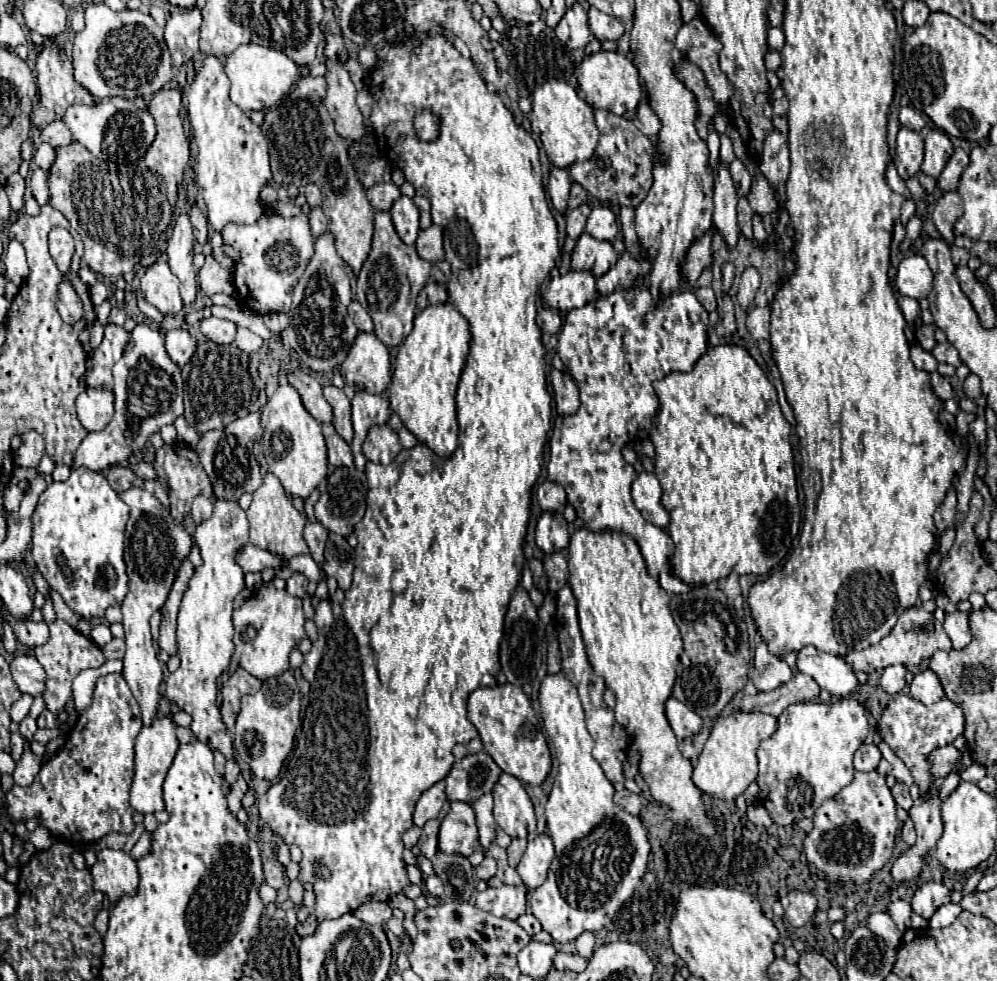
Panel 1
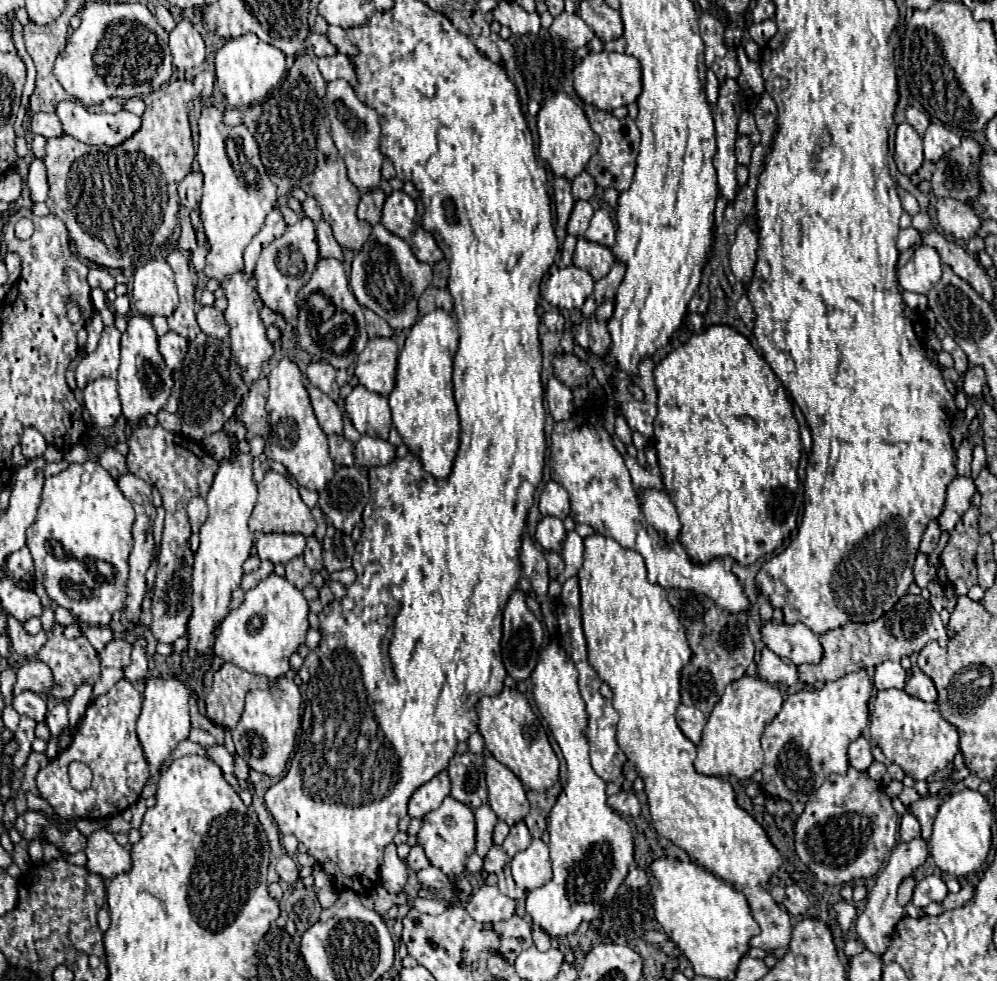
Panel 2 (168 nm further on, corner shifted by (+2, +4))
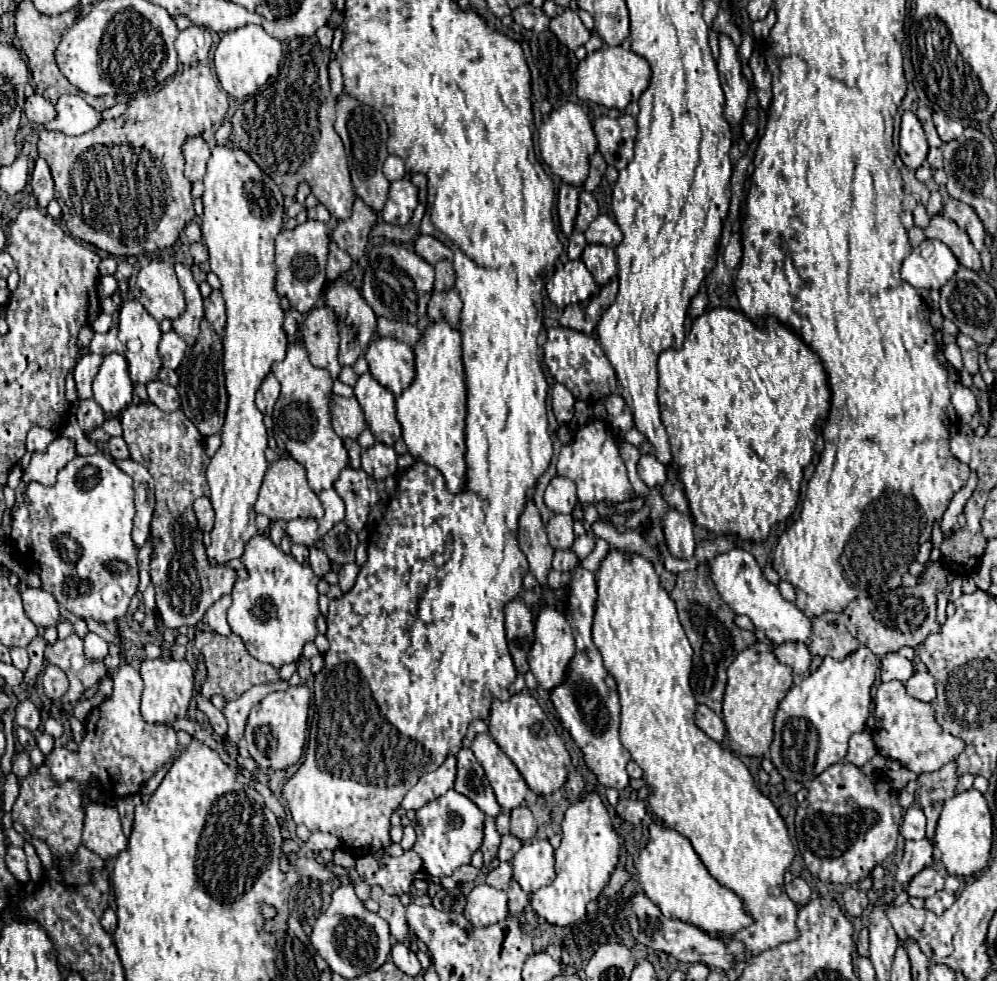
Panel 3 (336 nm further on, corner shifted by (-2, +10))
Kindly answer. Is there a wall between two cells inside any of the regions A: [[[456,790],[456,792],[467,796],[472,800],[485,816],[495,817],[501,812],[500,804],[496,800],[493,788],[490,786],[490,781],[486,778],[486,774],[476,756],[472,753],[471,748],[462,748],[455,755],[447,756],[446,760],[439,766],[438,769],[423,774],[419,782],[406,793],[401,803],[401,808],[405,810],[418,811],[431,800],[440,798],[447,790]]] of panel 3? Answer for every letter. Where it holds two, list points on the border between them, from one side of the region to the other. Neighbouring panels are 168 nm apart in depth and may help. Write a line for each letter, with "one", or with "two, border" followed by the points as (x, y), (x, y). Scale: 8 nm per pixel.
A: two, border (455, 755), (456, 774), (453, 788)

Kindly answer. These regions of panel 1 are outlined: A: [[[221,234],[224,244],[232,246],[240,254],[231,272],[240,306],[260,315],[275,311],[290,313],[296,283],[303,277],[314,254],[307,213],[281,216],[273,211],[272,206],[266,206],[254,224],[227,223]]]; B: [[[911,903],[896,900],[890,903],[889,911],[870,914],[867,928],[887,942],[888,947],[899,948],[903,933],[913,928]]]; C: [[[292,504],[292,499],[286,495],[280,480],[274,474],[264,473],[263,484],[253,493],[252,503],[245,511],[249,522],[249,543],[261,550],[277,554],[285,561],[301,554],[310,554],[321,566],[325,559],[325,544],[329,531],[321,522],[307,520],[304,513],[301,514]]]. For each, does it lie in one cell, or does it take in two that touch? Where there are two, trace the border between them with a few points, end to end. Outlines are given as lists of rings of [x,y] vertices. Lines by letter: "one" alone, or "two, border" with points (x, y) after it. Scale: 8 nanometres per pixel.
A: one
B: two, border (889, 911), (891, 919), (902, 933)
C: two, border (306, 519), (302, 528), (302, 536), (309, 553)

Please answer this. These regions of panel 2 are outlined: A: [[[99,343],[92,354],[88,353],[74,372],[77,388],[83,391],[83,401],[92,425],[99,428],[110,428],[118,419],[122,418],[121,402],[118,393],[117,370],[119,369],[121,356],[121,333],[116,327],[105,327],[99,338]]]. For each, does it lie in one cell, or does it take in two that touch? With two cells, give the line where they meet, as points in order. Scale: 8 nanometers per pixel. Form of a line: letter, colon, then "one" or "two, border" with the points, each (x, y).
A: two, border (115, 377), (105, 375), (96, 377), (83, 390)

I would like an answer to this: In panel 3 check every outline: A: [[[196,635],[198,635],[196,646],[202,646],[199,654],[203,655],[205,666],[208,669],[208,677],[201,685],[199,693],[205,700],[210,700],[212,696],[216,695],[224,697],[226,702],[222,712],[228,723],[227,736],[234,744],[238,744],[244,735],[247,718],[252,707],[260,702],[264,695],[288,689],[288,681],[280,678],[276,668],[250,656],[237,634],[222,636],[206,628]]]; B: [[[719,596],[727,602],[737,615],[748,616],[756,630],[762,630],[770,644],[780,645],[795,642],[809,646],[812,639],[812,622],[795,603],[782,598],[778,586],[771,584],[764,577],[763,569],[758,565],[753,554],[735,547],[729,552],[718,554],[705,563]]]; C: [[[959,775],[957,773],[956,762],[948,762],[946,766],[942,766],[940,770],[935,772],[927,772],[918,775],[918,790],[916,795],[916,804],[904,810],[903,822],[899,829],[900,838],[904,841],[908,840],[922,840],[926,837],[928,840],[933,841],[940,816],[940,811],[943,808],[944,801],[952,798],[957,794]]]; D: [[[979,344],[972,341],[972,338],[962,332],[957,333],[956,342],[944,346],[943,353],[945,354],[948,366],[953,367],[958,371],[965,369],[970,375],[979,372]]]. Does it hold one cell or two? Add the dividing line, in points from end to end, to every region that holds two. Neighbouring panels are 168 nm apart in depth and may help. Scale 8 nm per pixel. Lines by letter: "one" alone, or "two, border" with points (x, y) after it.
A: two, border (281, 679), (270, 684), (256, 684), (238, 697), (226, 701)
B: one
C: two, border (916, 803), (926, 818), (925, 836)
D: two, border (956, 343), (960, 351), (963, 368)

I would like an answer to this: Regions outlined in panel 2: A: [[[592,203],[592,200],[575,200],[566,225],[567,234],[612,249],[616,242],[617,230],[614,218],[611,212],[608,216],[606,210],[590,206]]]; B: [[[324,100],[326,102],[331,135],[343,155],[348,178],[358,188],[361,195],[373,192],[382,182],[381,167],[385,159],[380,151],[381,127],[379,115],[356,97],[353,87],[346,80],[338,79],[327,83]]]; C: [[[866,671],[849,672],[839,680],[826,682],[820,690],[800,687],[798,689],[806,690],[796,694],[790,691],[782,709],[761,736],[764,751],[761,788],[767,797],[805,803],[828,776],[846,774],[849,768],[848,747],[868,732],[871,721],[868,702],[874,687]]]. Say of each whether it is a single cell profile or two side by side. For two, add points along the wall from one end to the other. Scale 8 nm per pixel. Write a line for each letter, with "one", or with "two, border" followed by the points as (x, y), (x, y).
A: two, border (595, 208), (588, 223), (583, 237)
B: one
C: one

